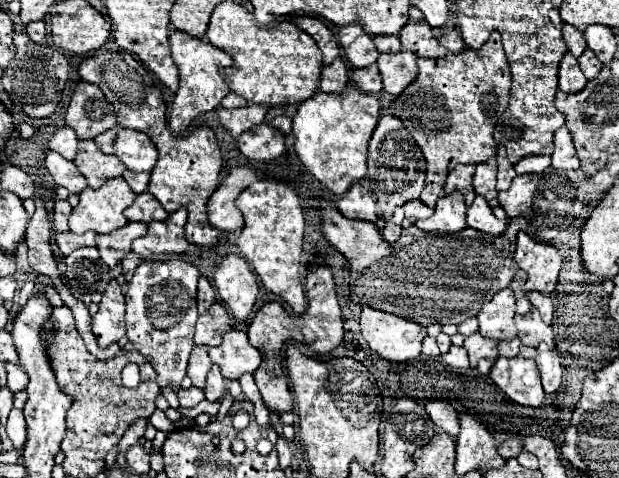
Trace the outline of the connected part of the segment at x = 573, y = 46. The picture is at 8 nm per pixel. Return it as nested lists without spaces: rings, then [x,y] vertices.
[[[564,25],[562,33],[564,33],[564,41],[566,41],[566,45],[568,45],[568,51],[570,51],[574,57],[580,57],[580,55],[584,53],[584,49],[586,49],[584,33],[578,31],[578,29],[572,27],[572,25]]]

